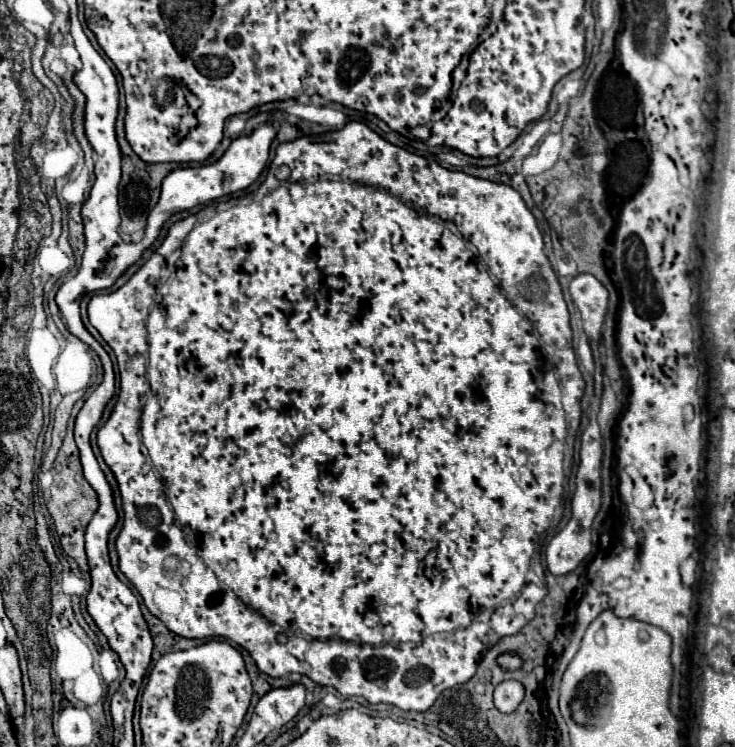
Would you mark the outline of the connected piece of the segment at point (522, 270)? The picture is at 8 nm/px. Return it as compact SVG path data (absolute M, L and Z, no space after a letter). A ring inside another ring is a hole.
M351 121L351 123L347 123L347 125L345 125L345 127L343 127L343 129L339 129L339 131L331 131L331 133L325 133L325 135L313 135L313 137L301 137L301 139L295 139L295 141L289 141L289 143L281 143L281 145L279 145L279 147L277 147L277 151L276 151L276 152L275 152L275 159L273 159L273 163L271 163L271 171L273 171L273 169L277 169L277 167L279 167L279 165L289 165L289 169L291 169L291 177L289 177L289 179L287 179L287 181L285 181L285 183L279 183L279 187L275 187L275 191L271 191L271 193L267 193L267 195L265 195L265 197L263 197L263 199L259 199L259 201L251 201L251 203L247 203L247 205L233 205L233 207L229 207L229 209L225 209L225 211L219 211L219 213L217 213L217 215L213 215L213 217L211 217L211 219L209 219L209 221L203 221L203 223L197 223L197 221L199 221L199 217L201 217L201 215L203 215L203 213L197 213L197 215L191 215L191 217L187 217L187 219L183 219L183 221L177 221L177 223L175 223L175 225L173 225L173 227L171 227L171 231L169 231L169 235L167 235L167 239L165 239L165 243L163 243L163 245L161 245L161 247L159 247L159 249L157 249L157 251L155 251L155 255L151 255L151 259L149 259L149 261L147 261L147 263L145 263L145 265L143 265L143 267L141 267L141 269L139 269L139 271L137 271L137 273L135 273L135 275L133 275L133 277L131 277L131 279L129 279L129 281L127 281L127 283L125 283L125 285L123 285L123 287L121 287L121 289L117 289L117 291L115 291L115 293L107 293L107 295L95 295L95 297L93 297L93 299L91 299L91 301L89 301L89 307L87 307L87 311L89 311L89 321L91 321L91 325L93 325L93 327L95 327L95 329L97 329L97 331L99 331L99 333L101 333L101 337L103 337L103 339L105 339L105 341L107 341L107 345L109 345L109 347L111 347L111 349L113 349L113 351L115 351L115 357L117 357L117 365L119 365L119 375L121 375L121 391L119 391L119 397L117 397L117 405L115 405L115 407L113 407L113 413L111 413L111 417L109 417L109 421L107 421L107 423L105 423L105 425L103 425L103 427L101 427L101 429L99 429L99 433L97 433L97 443L99 443L99 449L101 449L101 455L103 455L103 459L105 459L105 463L107 463L107 465L109 465L109 467L111 467L111 471L113 471L113 473L115 473L115 477L117 477L117 483L119 483L119 489L121 489L121 497L123 497L123 511L125 511L125 521L123 521L123 529L121 529L121 533L119 533L119 537L117 537L117 553L119 553L119 569L121 569L121 571L123 571L123 575L125 575L125 577L127 577L127 579L129 579L129 581L131 581L131 583L133 583L133 585L135 585L135 589L137 589L137 591L139 591L139 595L141 595L141 597L143 597L143 601L145 601L145 605L147 605L147 609L149 609L149 611L151 611L151 613L153 613L153 615L155 615L155 617L159 617L159 619L161 619L161 621L163 621L163 623L165 623L165 625L167 625L167 629L169 629L169 631L173 631L173 633L177 633L177 635L181 635L181 637L187 637L187 639L193 639L193 637L195 637L195 639L205 639L205 637L225 637L225 639L231 639L231 641L235 641L235 643L237 643L237 645L241 645L241 647L243 647L243 649L247 649L247 651L249 651L249 653L251 653L251 657L253 657L253 659L255 659L255 663L257 663L257 667L259 667L259 671L263 671L263 673L267 673L267 675L271 675L271 677L283 677L283 675L285 675L285 673L291 673L291 671L295 671L295 673L301 673L301 675L307 675L307 677L311 677L311 679L313 679L313 681L315 681L315 683L319 683L319 685L333 685L333 687L335 687L335 689L337 689L337 691L339 691L339 693L341 693L341 695L349 695L349 697L351 697L351 695L361 695L361 697L365 697L365 699L367 699L367 701L369 701L369 703L389 703L389 705L395 705L395 707L399 707L399 709L403 709L403 711L427 711L427 709L429 709L429 707L431 707L431 705L433 705L433 703L435 703L435 699L437 699L437 697L439 697L439 695L441 695L441 693L443 693L443 691L445 691L445 689L451 689L451 687L455 687L455 685L461 685L461 683L467 683L467 681L469 681L469 679L471 679L471 677L473 677L473 675L475 675L475 673L477 673L477 665L479 665L479 661L481 661L481 657L483 657L483 653L485 653L485 651L487 651L487 649L491 649L491 647L493 647L493 645L495 645L495 643L497 643L497 641L499 641L499 639L501 639L501 637L507 637L507 635L515 635L515 633L519 633L519 631L521 631L521 629L523 629L523 627L525 627L525 625L527 625L527 623L529 623L529 621L531 621L531 619L533 619L533 617L535 617L535 603L539 603L539 601L542 601L542 600L543 600L543 598L544 598L544 597L545 597L545 596L546 596L546 595L547 595L547 593L548 593L548 590L547 590L547 587L546 587L546 578L545 578L545 572L544 572L544 568L543 568L543 566L542 566L542 564L541 564L541 560L540 560L540 553L539 553L539 551L538 551L538 550L537 550L537 549L536 549L536 548L535 548L535 542L534 542L534 541L539 541L539 537L541 537L541 536L544 536L544 535L545 535L545 534L546 534L546 533L548 533L548 531L547 531L547 529L548 529L548 528L556 528L556 526L557 526L557 525L558 525L558 523L559 523L559 522L560 522L560 520L561 520L561 519L562 519L562 515L563 515L563 501L564 501L564 498L565 498L565 495L564 495L564 487L563 487L563 479L565 479L565 478L566 478L566 477L567 477L567 476L568 476L568 475L569 475L569 474L570 474L570 473L571 473L571 469L572 469L572 465L573 465L573 451L574 451L574 442L575 442L575 435L576 435L576 433L577 433L577 431L578 431L578 429L579 429L579 426L580 426L580 421L581 421L581 406L580 406L580 401L581 401L581 398L582 398L582 397L583 397L583 394L584 394L584 391L585 391L585 381L584 381L584 380L583 380L583 377L581 377L581 371L579 371L579 367L577 367L577 359L575 359L575 353L573 353L573 343L571 343L571 327L569 327L569 311L567 311L567 303L565 303L565 299L563 299L563 293L561 293L561 285L559 285L559 281L557 281L557 275L555 275L555 273L553 273L553 269L551 269L551 265L549 265L549 259L547 259L547 255L545 255L545 251L543 251L543 247L545 247L545 245L543 245L543 235L541 235L541 231L539 231L539 227L537 227L537 221L535 221L535 217L533 217L533 213L531 213L531 211L529 211L529 209L527 209L527 205L525 205L525 201L523 201L523 199L521 199L521 195L519 195L519 193L517 193L517 191L515 191L515 189L513 189L513 187L509 187L509 185L503 185L503 183L493 183L493 181L487 181L487 179L477 179L477 177L471 177L471 175L467 175L467 173L463 173L463 171L451 171L451 169L443 169L443 167L441 167L441 165L439 165L439 163L435 163L435 161L429 161L429 159L425 159L425 157L419 157L419 155L415 155L415 153L409 153L409 151L405 151L405 149L401 149L401 147L395 147L395 145L391 145L391 143L389 143L389 141L385 141L385 139L381 139L381 137L379 137L379 135L377 135L377 133L375 133L375 131L371 131L371 129L369 129L369 127L367 127L367 125L365 125L365 123L357 123L357 121ZM175 253L177 253L177 261L175 261L175 265L173 265L173 263L171 263L171 259L173 259L173 257L175 257ZM145 379L147 379L147 381L149 381L149 387L151 387L151 391L149 391L149 395L147 395L147 401L145 401L145 405L143 405L143 417L141 417L141 397L143 397L143 395L145 395ZM139 423L141 423L141 435L143 435L143 443L145 443L145 447L147 447L147 451L149 451L149 457L151 457L151 461L153 461L153 465L155 465L155 469L157 469L157 473L159 473L159 475L161 475L161 479L163 479L163 483L165 483L165 487L163 487L163 483L161 483L161 479L159 479L159 477L157 477L157 475L155 475L155 469L153 469L153 467L151 467L151 463L149 463L149 461L147 461L147 457L145 457L145 455L143 455L143 453L141 453L141 445L139 445ZM183 533L185 533L185 535L187 535L187 537L189 537L189 539L193 539L193 541L197 541L197 547L199 547L199 555L201 555L201 557L203 557L203 559L199 559L199 555L195 555L195 551L193 551L193 549L191 549L191 547L189 547L189 545L187 545L187 539L185 539L185 535L183 535ZM157 587L167 587L167 589L175 589L175 591L179 591L179 593L181 593L181 597L183 597L183 611L181 611L181 613L179 613L179 615L165 615L165 613L161 613L161 611L159 611L159 609L157 609L157 607L155 607L155 603L153 603L153 593L155 593L155 591L157 591Z

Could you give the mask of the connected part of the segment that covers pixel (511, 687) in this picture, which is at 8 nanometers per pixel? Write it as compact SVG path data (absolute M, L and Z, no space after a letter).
M509 679L495 687L495 707L503 713L513 713L525 697L525 689L519 681Z

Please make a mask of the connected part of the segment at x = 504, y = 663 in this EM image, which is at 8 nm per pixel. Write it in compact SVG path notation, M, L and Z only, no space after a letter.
M505 653L505 655L501 655L501 657L497 659L497 663L499 663L503 669L513 671L513 669L519 669L519 667L521 667L521 657L515 655L515 653Z

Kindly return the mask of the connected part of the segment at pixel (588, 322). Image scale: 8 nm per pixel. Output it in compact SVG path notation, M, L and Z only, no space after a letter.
M589 273L577 275L571 285L569 285L571 299L575 307L581 313L583 329L589 337L591 349L597 351L599 339L601 339L601 325L607 313L607 303L609 303L609 293L607 289Z

